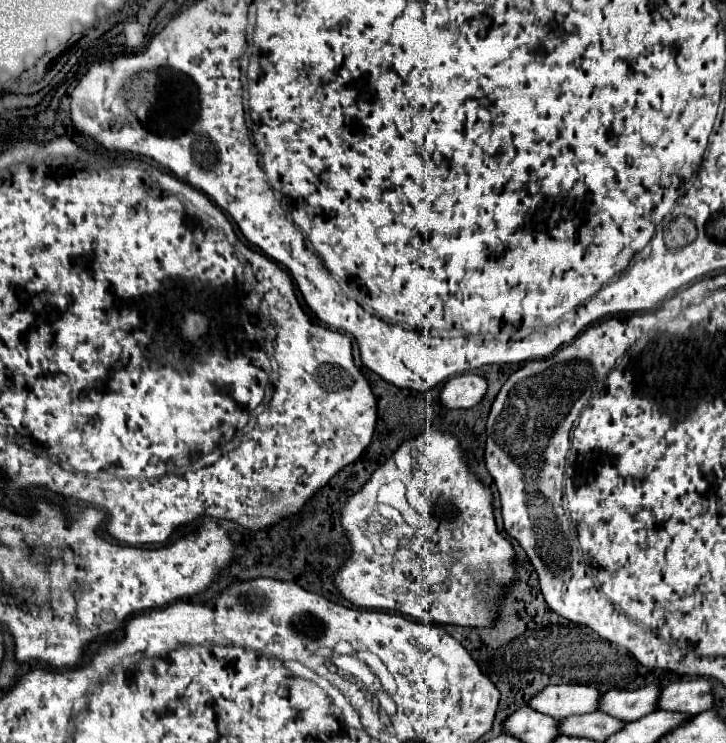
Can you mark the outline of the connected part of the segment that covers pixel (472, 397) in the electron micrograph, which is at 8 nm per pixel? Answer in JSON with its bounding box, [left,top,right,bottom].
[441,373,487,409]

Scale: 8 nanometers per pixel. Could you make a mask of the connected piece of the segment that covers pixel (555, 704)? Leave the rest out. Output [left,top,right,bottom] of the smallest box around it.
[529,683,601,719]

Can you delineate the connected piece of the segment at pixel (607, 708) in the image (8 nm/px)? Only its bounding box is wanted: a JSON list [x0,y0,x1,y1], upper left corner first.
[601,685,661,723]

